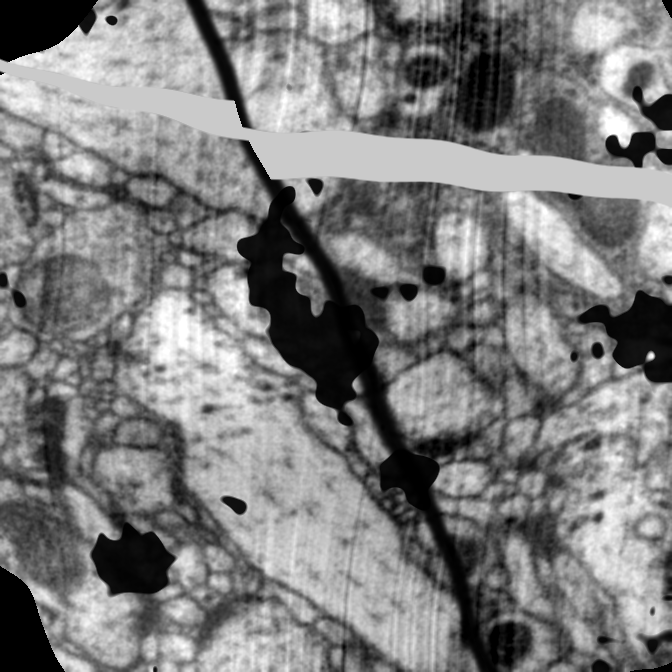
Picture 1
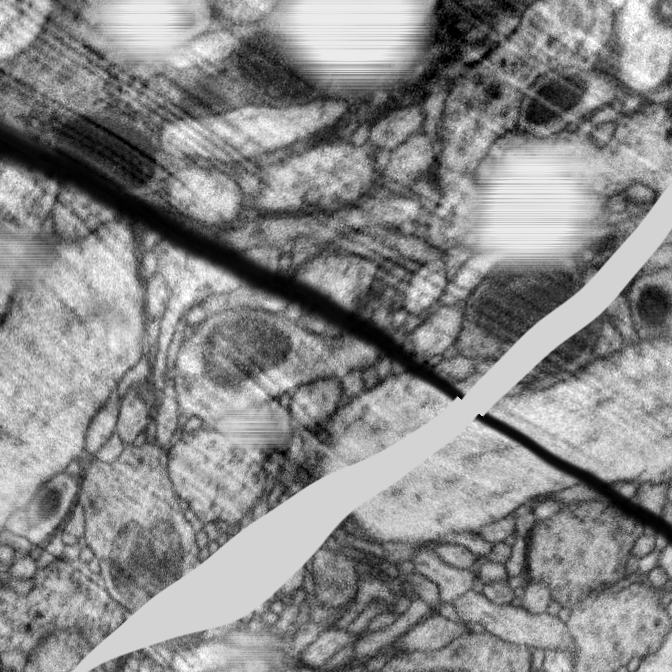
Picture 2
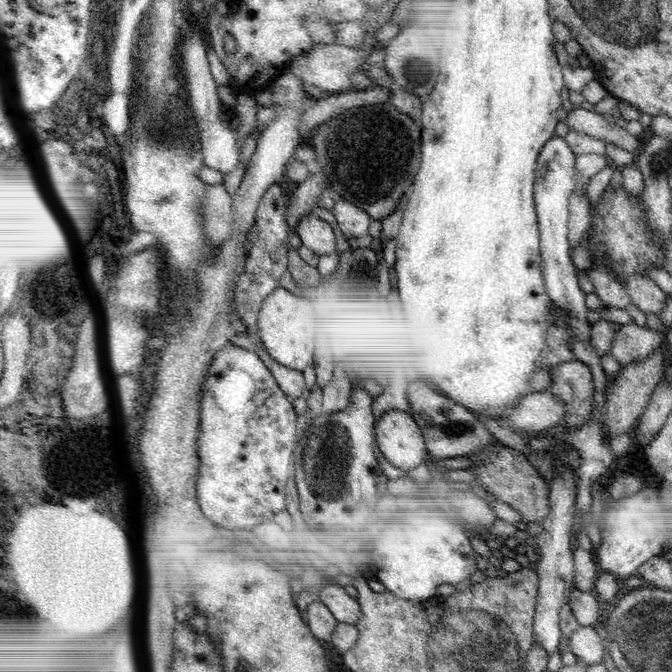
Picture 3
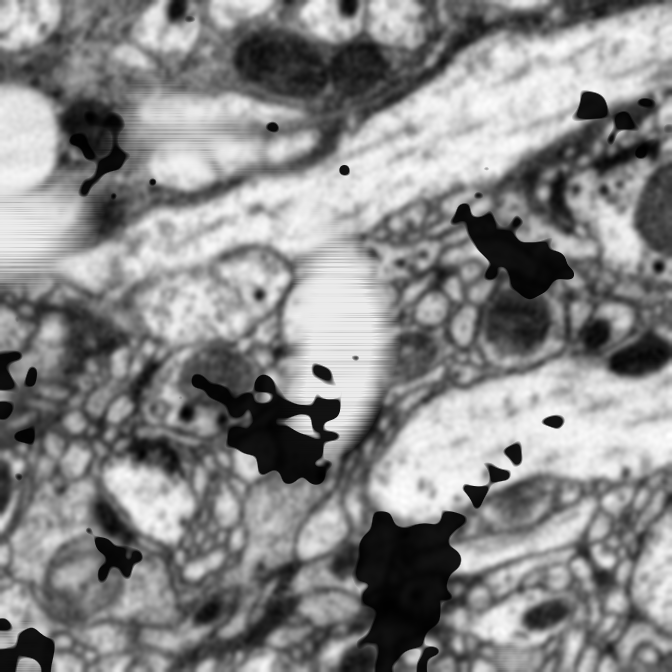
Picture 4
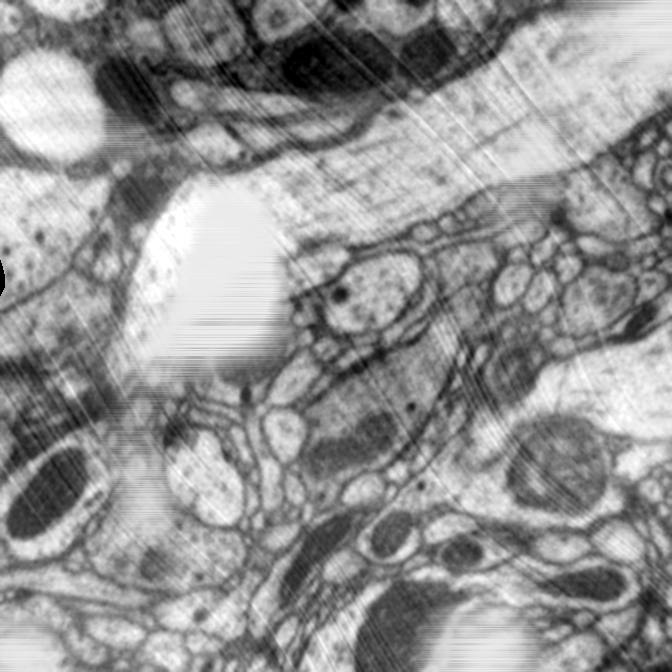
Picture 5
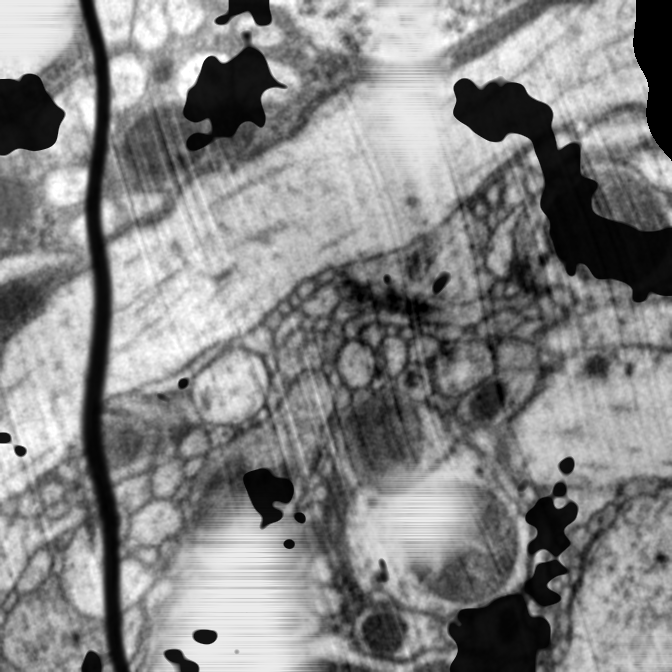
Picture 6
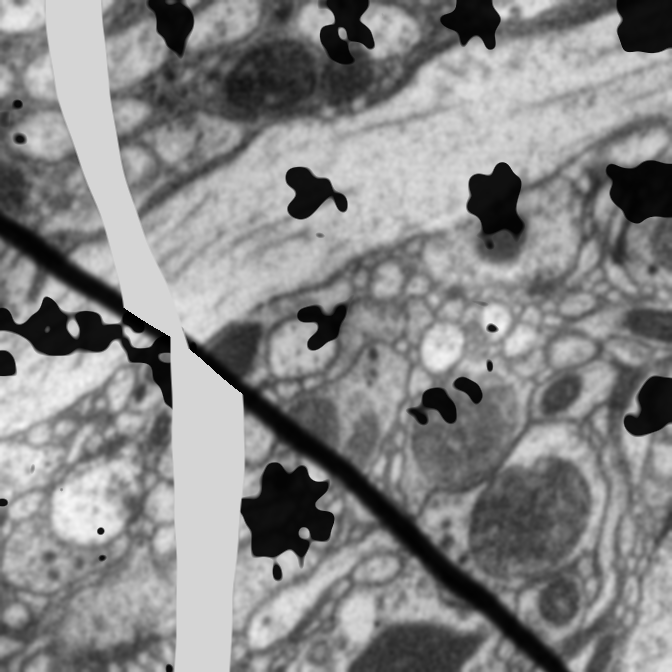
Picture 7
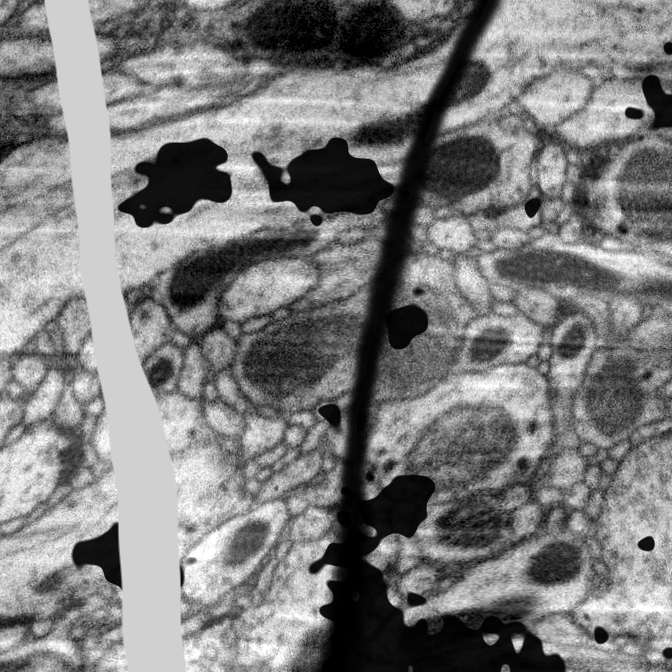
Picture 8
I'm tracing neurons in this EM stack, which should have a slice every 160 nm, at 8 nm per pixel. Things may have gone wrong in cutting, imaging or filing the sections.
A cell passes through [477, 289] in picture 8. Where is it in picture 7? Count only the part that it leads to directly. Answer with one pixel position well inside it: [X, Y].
[523, 339]

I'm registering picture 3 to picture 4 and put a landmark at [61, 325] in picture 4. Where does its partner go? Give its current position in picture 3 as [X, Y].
[222, 585]

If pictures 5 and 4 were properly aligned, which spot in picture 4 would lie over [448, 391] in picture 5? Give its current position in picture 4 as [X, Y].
[386, 411]

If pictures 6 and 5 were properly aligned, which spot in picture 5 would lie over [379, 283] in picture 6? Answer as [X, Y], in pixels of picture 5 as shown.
[543, 208]

